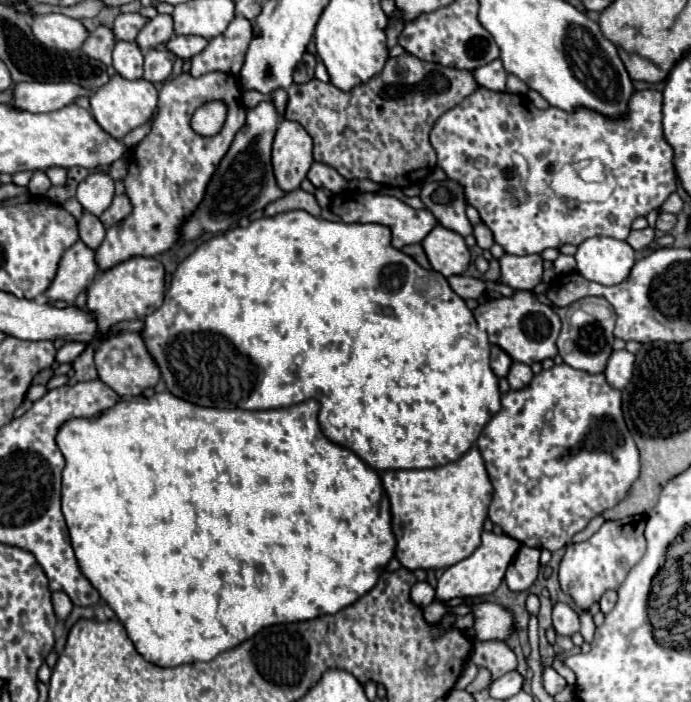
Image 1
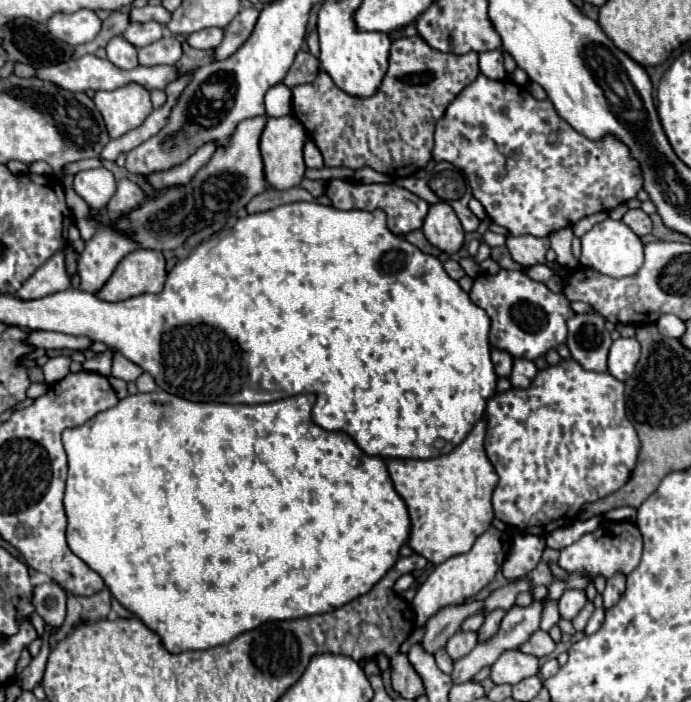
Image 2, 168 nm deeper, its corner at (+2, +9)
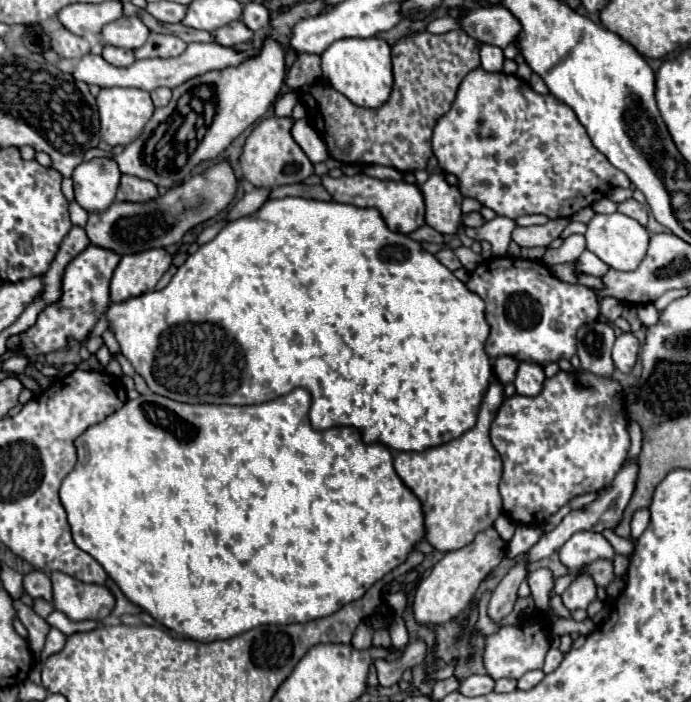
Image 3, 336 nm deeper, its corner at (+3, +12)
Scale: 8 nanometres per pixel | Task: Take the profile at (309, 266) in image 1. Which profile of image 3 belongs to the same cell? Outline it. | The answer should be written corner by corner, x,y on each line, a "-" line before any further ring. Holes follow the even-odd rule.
306,198
268,200
254,214
226,224
218,236
200,246
176,270
170,284
160,292
148,292
120,304
110,304
106,318
112,324
122,354
146,380
154,394
188,404
262,404
288,394
292,388
306,388
312,396
310,422
316,430
354,426
366,442
382,442
392,450
422,452
446,444
476,424
478,404
492,380
490,358
484,350
490,326
484,320
484,300
470,292
444,264
426,252
416,240
388,230
376,208
356,208
338,202

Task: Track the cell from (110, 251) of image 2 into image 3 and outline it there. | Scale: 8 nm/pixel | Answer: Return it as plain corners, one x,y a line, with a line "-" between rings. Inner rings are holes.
88,246
84,252
80,252
64,270
62,276
62,296
54,302
48,304
36,318
36,324
20,334
14,334
8,338
6,346
8,350
24,356
32,354
48,354
48,352
64,352
68,350
70,338
76,342
86,342
94,324
98,318
106,312
110,306
110,278
114,268
118,266
120,256
116,252
110,252
106,248
98,246

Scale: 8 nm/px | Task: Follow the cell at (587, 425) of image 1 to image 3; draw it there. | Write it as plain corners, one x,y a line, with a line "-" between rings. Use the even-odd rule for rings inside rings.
558,372
544,382
544,390
534,396
506,398
492,422
490,438
504,462
504,474
500,482
500,494
504,500
504,514
516,524
538,524
556,514
572,498
588,492
598,492
616,476
628,458
630,436
628,416
624,410
622,386
612,378
600,378
590,372
582,372
580,380
572,374

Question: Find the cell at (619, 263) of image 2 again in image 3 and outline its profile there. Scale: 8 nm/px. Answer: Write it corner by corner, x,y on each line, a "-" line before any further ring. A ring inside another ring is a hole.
614,212
614,214
596,214
588,222
588,232
586,232
586,248
594,252
600,260
604,260
610,268
614,270
634,270
646,256
650,234
648,230
636,222
634,218

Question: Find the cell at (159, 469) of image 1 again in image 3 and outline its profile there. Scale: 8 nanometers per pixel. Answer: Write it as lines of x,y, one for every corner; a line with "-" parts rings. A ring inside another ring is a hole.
296,388
286,396
254,406
182,404
158,394
144,394
136,400
128,400
118,412
110,414
104,422
90,426
76,440
78,462
76,468
62,480
60,488
60,500
68,512
76,546
102,564
130,602
144,608
176,634
198,642
232,638
262,624
310,622
330,616
344,604
362,598
374,582
382,580
384,574
406,562
406,556
424,538
422,502
396,474
388,446
380,442
366,444
362,434
354,428
314,430
308,420
308,410
310,394
304,388

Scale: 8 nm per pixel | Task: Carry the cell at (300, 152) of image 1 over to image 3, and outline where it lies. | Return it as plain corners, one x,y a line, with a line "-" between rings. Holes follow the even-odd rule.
270,116
260,120
256,128
250,132
250,136
246,138
240,154
240,166
242,166
242,176
256,188
298,184
304,182
314,172
312,162
302,152
302,148
294,142
290,128
292,128
292,118

